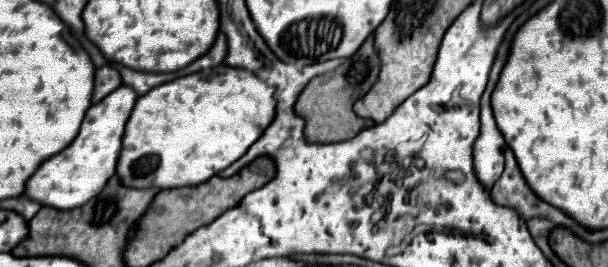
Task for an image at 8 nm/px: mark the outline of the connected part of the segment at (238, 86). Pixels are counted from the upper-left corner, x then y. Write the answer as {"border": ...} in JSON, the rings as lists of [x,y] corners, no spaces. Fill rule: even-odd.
{"border":[[[219,64],[217,68],[207,68],[207,70],[201,70],[201,72],[195,72],[195,74],[189,74],[189,76],[181,76],[177,80],[171,80],[171,82],[165,82],[153,90],[149,90],[145,96],[139,96],[135,106],[133,106],[133,112],[127,120],[127,126],[125,126],[125,134],[123,134],[123,150],[119,154],[119,160],[117,160],[117,176],[121,180],[123,186],[129,186],[129,188],[183,188],[183,186],[197,186],[197,184],[203,184],[205,180],[209,180],[211,176],[215,176],[217,172],[225,170],[227,166],[231,166],[237,158],[241,158],[247,148],[263,134],[263,130],[271,124],[275,116],[275,90],[261,84],[259,78],[249,72],[249,70],[241,70],[241,68],[231,68],[231,66],[225,66],[225,64]]]}

